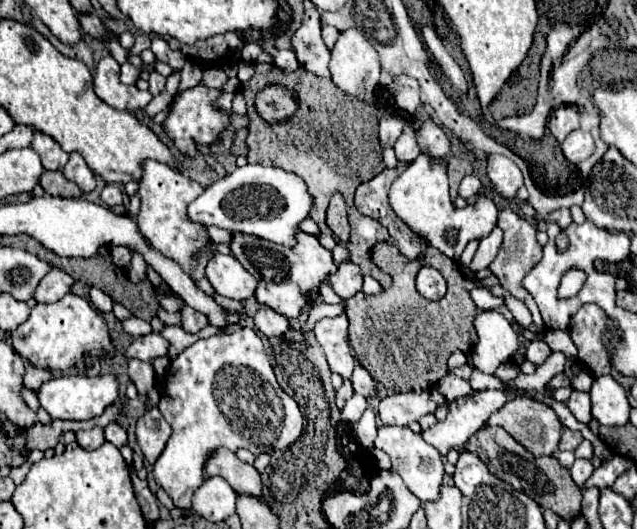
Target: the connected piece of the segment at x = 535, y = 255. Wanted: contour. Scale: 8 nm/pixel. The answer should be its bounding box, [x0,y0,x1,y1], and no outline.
[489,211,545,329]

